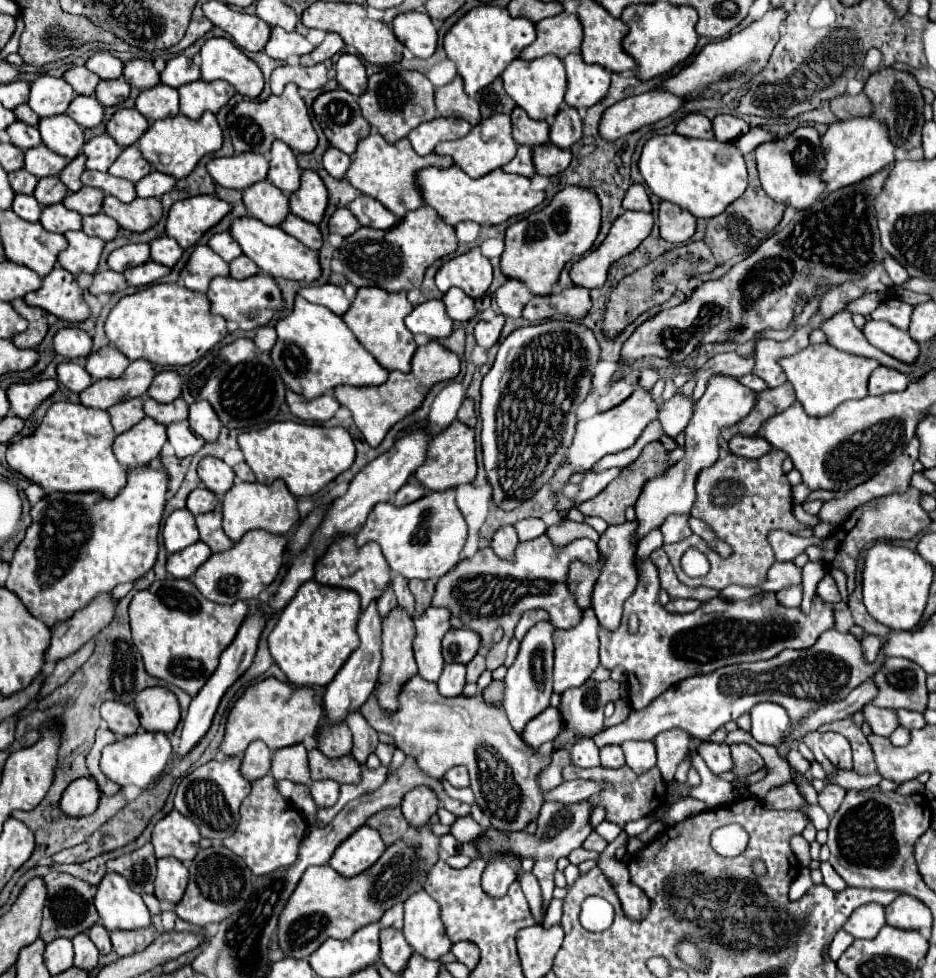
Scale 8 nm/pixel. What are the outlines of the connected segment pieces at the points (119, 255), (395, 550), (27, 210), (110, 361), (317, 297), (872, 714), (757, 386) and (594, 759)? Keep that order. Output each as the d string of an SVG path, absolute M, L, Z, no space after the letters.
M126 244L108 256L108 266L114 272L124 272L130 266L138 266L150 260L150 246L148 244Z
M454 490L428 492L412 504L396 510L386 510L386 504L374 506L366 524L356 534L356 542L362 546L370 540L382 546L382 554L388 560L392 572L406 576L408 580L442 578L460 562L460 550L466 544L468 524L456 506Z
M14 196L14 204L12 204L12 210L20 216L20 218L24 218L24 220L28 220L28 222L38 222L38 218L40 218L40 204L36 202L36 198L34 196Z
M104 346L86 358L86 370L94 380L118 378L128 368L130 360L112 346Z
M334 284L304 286L304 288L298 290L298 294L302 298L306 298L308 302L312 302L312 304L326 306L328 310L332 310L338 316L342 316L348 310L348 306L350 306L350 300L344 296L342 288L340 286L334 286Z
M866 704L866 708L862 708L862 716L864 716L864 722L872 728L872 732L884 738L890 738L890 734L898 728L894 710L876 708L872 704Z
M748 374L748 376L740 378L740 382L742 382L744 386L748 386L748 388L756 390L756 392L762 392L762 390L766 390L766 388L768 388L768 384L766 384L766 382L762 382L762 378L758 378L758 376L754 376L754 374Z
M582 738L578 740L572 750L570 750L570 758L572 764L580 766L580 768L594 768L600 766L600 756L598 756L598 748L594 744L592 738Z

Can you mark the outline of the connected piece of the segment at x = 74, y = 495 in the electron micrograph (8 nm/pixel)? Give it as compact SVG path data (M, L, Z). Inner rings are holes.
M156 458L146 468L130 468L126 486L110 500L96 492L52 492L32 506L32 524L10 562L6 588L16 592L24 606L46 626L68 620L76 610L84 608L102 592L110 592L122 582L136 582L152 570L158 556L158 530L166 504L168 472Z

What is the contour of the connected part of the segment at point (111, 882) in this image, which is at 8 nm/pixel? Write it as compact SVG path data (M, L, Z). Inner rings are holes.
M108 872L94 896L96 910L102 918L102 924L112 930L138 930L148 928L152 924L152 916L142 902L140 894L136 894L124 876Z

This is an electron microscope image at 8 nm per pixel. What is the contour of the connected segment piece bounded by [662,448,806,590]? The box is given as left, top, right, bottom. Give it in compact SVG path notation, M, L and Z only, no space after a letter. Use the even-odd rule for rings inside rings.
M772 450L758 460L742 460L742 456L724 456L716 460L710 468L704 468L696 478L696 502L692 506L692 516L706 522L718 540L726 542L732 548L728 558L722 558L716 550L712 550L704 538L690 536L682 542L664 544L664 552L668 554L674 572L680 582L686 586L708 586L716 590L724 590L730 584L738 584L744 588L756 588L764 584L770 566L774 564L774 552L766 540L770 530L788 530L796 532L806 528L792 514L792 492L782 470L782 460L786 452ZM688 548L698 548L710 560L710 572L704 578L688 578L680 568L680 558Z

